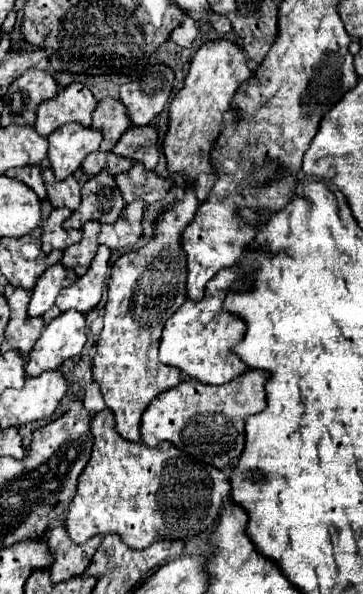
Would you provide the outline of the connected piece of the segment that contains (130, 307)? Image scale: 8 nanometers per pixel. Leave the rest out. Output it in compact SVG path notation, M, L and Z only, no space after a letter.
M187 186L185 198L157 218L153 240L139 250L123 254L111 272L109 296L103 314L105 326L99 334L97 354L93 358L93 380L101 388L105 406L115 414L117 434L129 442L141 442L139 422L151 400L181 382L181 374L177 374L177 370L161 366L157 358L157 342L169 314L177 312L187 300L187 262L181 252L179 238L185 226L193 220L197 208L197 196Z

